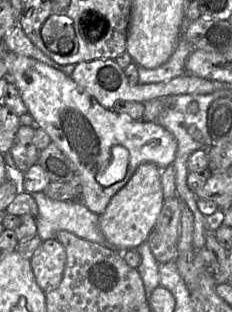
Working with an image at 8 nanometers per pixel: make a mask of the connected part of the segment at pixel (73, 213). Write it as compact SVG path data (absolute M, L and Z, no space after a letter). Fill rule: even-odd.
M44 192L31 195L38 206L35 220L42 241L55 238L59 231L68 231L81 239L113 248L100 229L100 215L91 212L81 201L55 201Z

